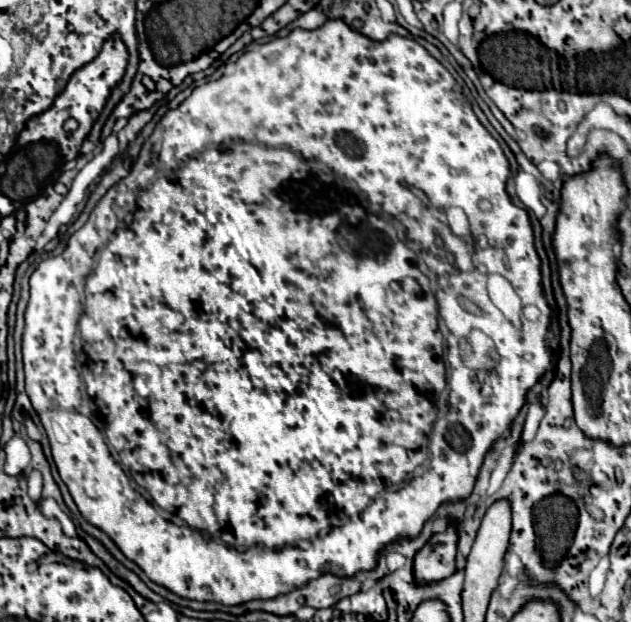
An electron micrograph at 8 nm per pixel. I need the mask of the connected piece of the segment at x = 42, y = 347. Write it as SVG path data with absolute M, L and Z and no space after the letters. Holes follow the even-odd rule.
M330 19L330 21L326 21L326 23L324 23L324 25L322 25L322 27L320 27L320 29L314 29L314 31L300 31L300 29L294 29L294 31L292 31L292 33L290 33L290 35L288 35L288 37L278 37L278 39L272 39L272 41L268 41L268 43L264 43L264 45L256 45L256 47L254 47L254 49L252 49L252 51L248 51L248 53L244 53L244 55L242 55L242 57L240 57L240 59L238 59L238 61L236 61L236 69L234 69L234 73L230 73L230 75L222 75L222 77L220 77L220 79L218 79L218 81L210 81L210 83L204 83L204 85L200 85L200 87L196 87L196 89L194 89L194 91L192 91L192 95L190 95L190 97L188 97L188 99L186 99L186 101L184 101L184 103L180 103L180 107L176 107L176 109L174 109L174 111L168 111L168 113L166 113L166 115L164 115L164 117L162 117L162 121L160 121L160 123L158 123L158 125L156 125L156 129L154 129L154 133L152 133L152 135L150 135L150 139L148 139L148 141L146 141L146 143L144 143L144 147L142 147L142 151L140 151L140 155L138 155L138 159L136 159L136 163L134 163L134 165L132 165L132 171L130 171L130 175L128 175L128 177L124 177L124 179L122 179L122 181L118 181L118 183L116 183L116 185L114 185L114 187L111 187L111 188L110 188L110 191L108 191L108 193L106 193L106 195L104 195L104 197L102 197L102 199L100 199L100 201L98 201L98 205L96 205L96 207L94 207L94 211L92 211L92 213L90 213L90 219L88 219L88 221L86 221L86 225L84 225L84 227L81 227L81 229L79 229L79 230L78 230L78 231L76 231L76 232L75 232L75 233L73 233L73 234L72 234L72 235L71 235L71 236L70 236L70 238L69 238L69 239L68 239L68 242L67 242L67 247L66 247L66 251L64 251L64 253L62 253L62 255L58 255L58 257L50 257L50 259L46 259L46 261L42 261L42 263L40 263L40 265L38 265L38 269L36 269L36 271L34 271L34 273L32 273L32 277L30 277L30 301L28 301L28 307L26 307L26 327L24 327L24 337L22 337L22 353L24 353L24 371L26 371L26 393L28 393L28 397L30 397L30 401L32 401L32 407L34 407L34 409L36 409L36 411L38 411L38 417L40 417L40 421L42 421L42 425L44 425L44 429L46 429L46 435L48 435L48 441L50 441L50 447L52 447L52 457L54 457L54 463L56 463L56 467L58 467L58 473L60 473L60 477L62 477L62 481L64 481L64 483L66 483L66 487L68 487L68 491L70 491L70 495L72 495L72 499L74 499L74 503L76 503L76 505L78 505L78 509L80 509L80 513L82 513L82 517L84 517L84 519L86 519L86 521L90 521L90 523L92 523L92 525L96 525L96 527L98 527L98 529L102 529L102 531L106 531L106 533L108 533L108 535L110 535L110 537L112 537L112 539L114 539L114 543L116 543L116 545L118 545L118 547L120 547L120 551L122 551L122 553L124 553L124 555L126 555L126 557L128 557L128 559L130 559L130 561L134 561L134 563L136 563L136 565L138 565L138 567L140 567L140 569L142 569L142 571L144 571L144 573L146 573L146 575L148 575L148 579L150 579L150 581L154 581L154 583L158 583L158 585L162 585L162 587L166 587L166 589L170 589L170 591L172 591L172 593L176 593L176 595L180 595L180 597L186 597L186 599L196 599L196 601L216 601L216 603L222 603L222 605L238 605L238 603L244 603L244 601L248 601L248 599L272 599L272 595L284 595L284 591L292 591L292 587L302 587L302 585L304 585L304 583L306 583L306 581L308 581L308 579L316 579L316 575L322 575L322 573L328 573L328 571L332 571L332 573L334 573L334 575L336 575L336 573L338 573L338 575L354 575L354 573L356 573L356 571L362 571L362 569L372 569L372 567L374 567L374 565L376 565L376 559L378 559L378 551L380 551L380 549L382 549L382 547L384 547L384 545L388 545L388 543L392 543L392 541L396 541L396 539L408 539L408 537L412 537L412 535L418 535L418 533L420 533L420 527L422 527L422 525L424 525L424 523L426 523L426 521L428 521L428 519L430 519L430 517L432 517L432 515L434 515L434 511L436 511L436 509L438 509L438 505L440 505L440 503L444 503L444 501L452 501L452 499L464 499L464 497L468 497L468 495L470 495L470 493L472 493L472 487L474 487L474 483L476 483L476 475L478 475L478 471L480 471L480 467L482 467L482 461L484 461L484 455L486 455L486 453L488 453L488 449L490 449L490 445L492 445L492 443L494 443L494 441L496 441L496 439L500 439L500 437L506 437L506 435L508 435L508 433L510 433L510 431L508 431L508 429L510 429L510 423L512 423L512 421L514 421L514 417L516 417L516 415L518 415L518 411L520 411L520 407L522 407L522 405L524 405L524 397L526 397L526 393L528 393L528 389L530 389L530 387L532 387L532 385L536 385L536 383L538 383L538 379L540 379L540 377L542 377L542 373L544 373L544 371L546 371L546 369L548 369L548 367L550 367L550 359L552 359L552 353L550 353L550 347L548 347L548 343L546 343L546 333L548 333L548 325L550 325L550 313L552 313L552 311L550 311L550 307L548 307L548 303L546 303L546 299L544 299L544 293L542 293L542 285L540 285L540 257L538 257L538 253L536 253L536 249L534 249L534 237L532 237L532 225L530 225L530 219L528 219L528 213L526 213L526 211L524 211L524 209L520 209L520 207L516 207L516 205L514 205L514 203L512 203L512 201L510 201L510 197L508 197L508 193L506 193L506 181L508 181L508 175L510 175L510 167L508 167L508 159L506 159L506 157L504 157L504 153L502 153L502 149L500 149L500 145L498 145L498 141L496 141L496 139L494 139L494 137L492 137L492 135L490 135L490 133L488 133L488 131L486 131L486 129L484 129L484 127L482 127L482 125L480 125L480 121L478 121L478 117L476 117L476 115L474 115L474 111L472 111L472 107L470 107L470 103L468 103L468 99L466 99L466 97L464 97L464 95L462 95L462 89L460 89L460 87L458 87L458 83L456 83L456 81L454 81L454 77L452 77L452 75L450 75L450 73L448 73L448 69L444 69L444 67L442 67L442 65L440 65L440 63L438 63L438 61L436 61L436 59L434 59L434 57L432 57L432 55L430 55L430 53L428 53L428 51L426 51L426 49L424 49L424 47L422 47L422 45L420 45L420 43L416 43L416 41L412 41L412 39L406 39L406 37L400 37L400 35L390 35L390 37L388 37L388 39L386 39L386 41L372 41L372 39L368 39L368 37L364 37L364 35L360 35L360 33L356 33L356 31L352 31L352 29L350 29L350 27L348 27L348 25L346 25L346 23L344 23L344 21L340 21L340 19ZM154 149L156 149L156 153L158 153L158 159L156 159L156 157L154 157L154 155L152 155L152 151L154 151ZM348 195L354 195L354 196L355 196L355 198L356 198L356 200L357 200L357 201L358 201L358 203L359 203L359 204L360 204L360 205L361 205L361 206L362 206L362 207L363 207L363 208L364 208L364 209L365 209L365 210L366 210L366 211L367 211L367 210L369 210L369 208L370 208L370 206L373 206L373 205L380 205L380 207L381 207L381 208L382 208L382 211L383 211L383 212L384 212L384 213L387 213L387 214L389 214L389 215L392 215L392 213L394 213L394 217L396 217L396 219L398 219L398 221L400 221L400 223L402 223L402 225L404 225L404 227L406 227L406 237L408 237L408 239L412 239L412 241L418 241L418 243L422 243L422 245L424 245L424 247L426 247L426 249L428 249L428 252L426 252L426 251L424 251L424 250L422 250L422 251L420 251L420 252L417 252L417 253L415 253L415 254L414 254L414 251L412 251L412 249L408 249L408 247L406 247L406 243L402 243L402 241L400 241L400 239L398 239L398 235L396 235L396 231L394 231L394 227L392 227L392 225L390 225L390 223L386 223L386 221L382 221L382 219L380 219L380 217L376 217L376 215L372 215L372 213L366 213L366 211L364 211L364 209L362 209L362 207L360 207L360 205L356 205L356 203L354 203L354 201L352 201L352 205L350 205L350 203L348 203L348 199L344 199L344 197L348 197ZM448 207L460 207L460 209L464 209L464 213L466 213L466 215L468 215L468 229L472 229L472 235L471 235L471 236L472 236L472 239L471 239L471 240L468 240L468 241L466 241L466 243L468 243L468 253L470 253L470 257L471 257L471 259L472 259L472 261L473 261L473 263L474 263L474 266L475 266L475 270L474 270L474 271L472 271L472 272L464 272L464 273L462 273L462 272L463 272L463 271L462 271L462 269L460 269L460 267L458 267L458 263L456 263L456 259L454 259L454 253L452 253L452 254L451 254L451 253L450 253L450 251L449 251L449 249L448 249L448 247L447 247L447 245L446 245L446 244L445 244L445 243L441 243L441 241L442 241L442 242L443 242L443 236L442 236L442 231L441 231L441 230L442 230L442 228L443 228L443 224L446 224L446 225L447 225L447 226L448 226L448 227L449 227L449 229L450 229L450 225L448 225L448 221L446 221L446 209L448 209ZM487 274L499 274L499 275L503 275L503 277L506 277L506 279L508 279L508 281L510 281L510 285L514 285L514 291L516 291L516 295L518 295L518 297L522 297L522 303L524 303L524 305L528 305L528 303L530 303L530 305L534 305L534 307L538 307L538 309L540 309L540 319L536 319L536 321L528 321L528 319L526 319L526 317L522 317L522 319L520 319L520 317L518 317L518 319L516 319L516 321L508 321L508 319L506 319L506 317L502 317L502 313L500 313L500 309L498 309L498 307L496 307L496 305L494 305L494 303L492 303L492 301L490 301L490 297L489 297L489 294L488 294L488 290L487 290L487 279L488 279L488 276L487 276ZM431 281L432 281L432 283L433 283L433 281L434 281L434 283L438 283L438 284L437 284L437 289L436 289L436 291L435 291L435 292L434 292L434 294L433 294L433 293L432 293L432 291L430 291L430 285L428 285L428 282L429 282L429 283L431 283ZM356 315L360 315L360 317L362 317L362 325L356 325ZM438 329L439 329L439 330L440 330L440 331L441 331L441 334L442 334L442 335L443 335L443 337L444 337L444 338L445 338L445 339L446 339L446 341L447 341L447 346L448 346L448 352L449 352L449 354L448 354L448 356L447 356L447 362L448 362L448 366L450 366L450 367L451 367L451 368L452 368L452 375L448 375L448 387L450 387L450 399L448 399L448 415L446 415L446 417L444 417L444 419L440 419L440 421L438 421L438 423L434 423L434 429L432 429L432 433L430 433L430 441L428 441L428 435L426 435L426 429L424 429L424 427L422 427L422 425L420 425L420 423L418 423L418 417L420 417L420 415L422 415L422 411L424 411L424 409L430 409L430 407L432 407L432 405L430 405L430 403L432 403L432 401L434 401L434 399L436 399L436 395L438 395L438 393L442 393L442 391L444 391L444 387L446 387L446 377L444 377L444 365L442 365L442 361L440 361L440 355L442 355L442 335L440 335L440 331L438 331ZM472 329L480 329L480 331L484 331L484 333L486 333L486 335L490 335L490 337L492 337L492 341L494 341L494 343L496 343L496 347L498 347L498 355L500 355L500 363L498 363L498 365L496 365L496 369L494 369L494 371L484 371L484 369L470 369L470 367L468 367L468 365L464 365L464 362L463 362L463 361L462 361L462 358L461 358L461 357L460 357L460 353L459 353L459 342L460 342L460 339L462 339L462 337L464 337L464 336L466 336L466 335L468 335L468 333L470 333L470 331L472 331ZM95 419L98 419L98 421L100 421L100 423L102 423L102 425L104 425L104 429L106 429L106 435L108 435L108 441L112 441L112 447L114 447L114 449L116 449L116 453L118 453L118 459L116 459L116 457L114 457L114 455L112 455L112 453L110 453L110 449L108 449L108 445L106 445L106 443L104 443L104 435L103 435L103 433L102 433L102 432L101 432L101 431L100 431L100 429L98 429L98 427L96 427L96 423L95 423ZM428 455L430 455L430 465L428 465L428 471L426 471L426 473L424 473L424 475L418 475L418 477L412 477L412 479L408 479L408 477L410 477L410 473L412 473L412 471L414 471L414 469L416 469L416 467L418 467L418 465L422 465L422 463L424 463L424 461L426 461L426 457L428 457ZM130 479L132 479L132 481L134 481L134 483L136 483L136 485L138 485L138 487L142 487L142 489L144 489L144 491L148 491L148 493L150 493L150 495L152 495L152 499L154 499L154 503L156 503L156 505L158 505L158 507L162 507L162 509L164 509L164 511L168 511L168 513L172 513L172 515L176 515L176 517L180 517L180 519L182 519L182 521L184 521L184 523L186 523L186 525L188 525L188 526L182 526L182 527L180 527L180 525L174 525L174 523L172 523L172 521L166 521L166 519L164 519L164 517L162 517L162 515L160 515L160 513L158 513L158 511L154 511L154 507L152 507L152 503L148 503L148 499L146 499L146 497L144 497L144 495L140 495L140 493L138 493L138 491L136 491L136 489L134 489L134 487L132 487L132 483L130 483ZM330 515L338 515L338 517L340 517L340 525L336 525L336 527L332 527L332 529L330 529ZM322 529L330 529L330 533L328 533L328 535L324 535L324 537L318 537L318 531L322 531ZM298 539L310 539L310 541L312 541L312 545L310 545L310 549L306 549L306 557L304 557L304 551L302 551L302 549L300 549L300 553L298 553L298 557L296 557L296 553L294 553L294 555L292 555L292 553L290 553L290 551L288 551L288 549L286 549L286 551L284 551L284 553L278 553L278 555L276 555L276 553L274 553L274 551L272 551L272 549L276 549L276 547L278 547L278 549L284 549L284 547L288 547L288 545L292 545L292 543L294 543L294 541L298 541Z

